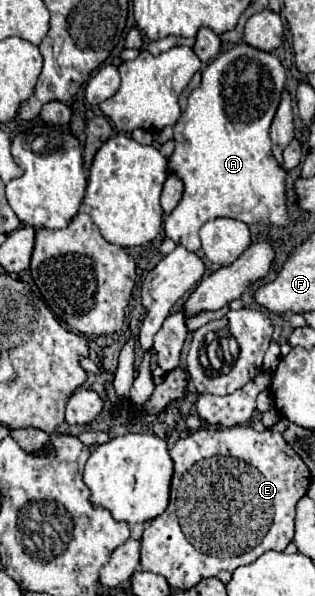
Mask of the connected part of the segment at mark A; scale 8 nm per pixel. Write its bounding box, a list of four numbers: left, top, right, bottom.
[166,43,286,251]

